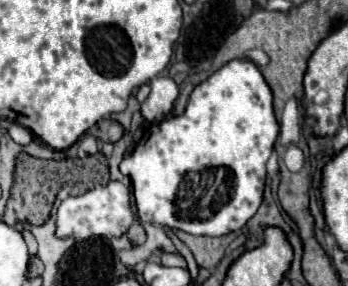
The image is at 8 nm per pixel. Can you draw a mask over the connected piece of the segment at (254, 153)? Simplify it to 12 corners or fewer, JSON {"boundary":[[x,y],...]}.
{"boundary":[[249,60],[120,163],[139,220],[197,236],[261,204],[279,126]]}

